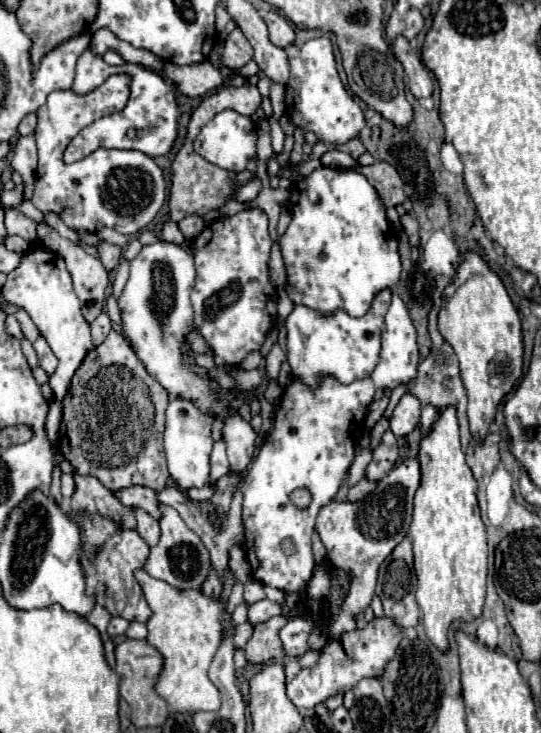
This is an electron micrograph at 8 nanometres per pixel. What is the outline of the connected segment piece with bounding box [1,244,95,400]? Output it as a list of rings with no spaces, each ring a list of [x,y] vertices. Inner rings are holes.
[[[41,244],[31,246],[25,254],[21,254],[21,264],[7,274],[7,282],[1,288],[1,294],[7,302],[23,308],[31,316],[41,336],[47,340],[53,354],[57,356],[59,366],[49,376],[49,386],[53,388],[55,398],[63,400],[75,370],[79,368],[87,352],[95,348],[91,342],[89,322],[81,314],[81,302],[73,292],[73,282],[71,282],[69,270],[65,268],[63,256],[57,252],[51,252]]]

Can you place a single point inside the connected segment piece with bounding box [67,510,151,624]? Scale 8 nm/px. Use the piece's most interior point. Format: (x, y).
(110, 553)

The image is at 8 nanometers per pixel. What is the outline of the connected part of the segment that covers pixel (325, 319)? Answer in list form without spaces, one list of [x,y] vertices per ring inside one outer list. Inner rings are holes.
[[[385,288],[375,296],[371,310],[361,318],[353,318],[343,310],[331,316],[321,316],[307,306],[295,306],[285,320],[287,360],[293,374],[309,386],[315,386],[323,374],[333,374],[335,378],[339,378],[339,382],[345,384],[369,376],[379,362],[379,340],[383,330],[383,316],[389,308],[389,302],[391,290]]]

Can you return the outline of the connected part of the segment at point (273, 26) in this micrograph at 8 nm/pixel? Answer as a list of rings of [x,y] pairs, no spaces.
[[[267,12],[263,16],[263,20],[265,20],[267,28],[269,28],[269,40],[275,46],[287,48],[289,44],[293,44],[293,28],[279,12]]]

